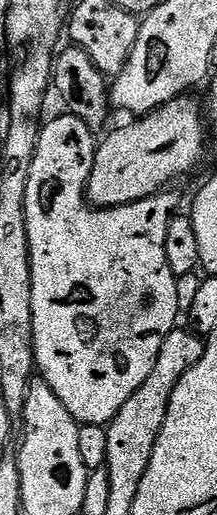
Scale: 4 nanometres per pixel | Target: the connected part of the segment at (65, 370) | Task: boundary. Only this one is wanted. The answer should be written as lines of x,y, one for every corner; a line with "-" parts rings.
70,115
55,117
48,125
44,124
39,131
37,151
33,155
33,163
29,167
29,179
25,187
25,231
29,239
29,259
31,260
31,314
33,315
33,343
35,344
35,368
38,376
65,403
65,411
73,415
80,425
110,425
111,420
125,407
129,395
145,383
149,371
153,371
153,363
157,363
157,351
161,351
161,343
165,343
165,335
177,328
175,321
181,316
177,303
177,278
165,259
165,231
176,212
175,197
171,191
146,197
137,203
118,205
112,209
96,209
87,198
87,180
91,178
91,165
95,161
96,146
91,145
93,130
81,119

